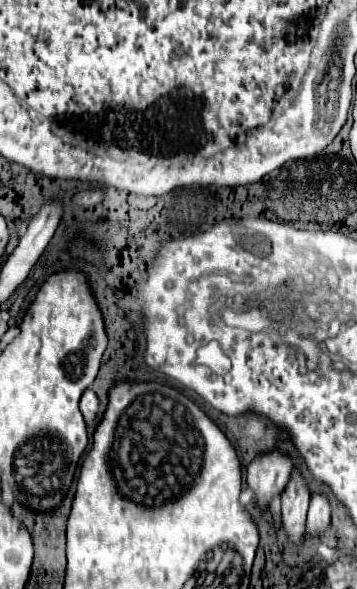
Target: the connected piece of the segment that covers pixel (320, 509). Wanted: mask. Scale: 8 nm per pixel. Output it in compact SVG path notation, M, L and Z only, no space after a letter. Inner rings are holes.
M321 493L311 495L311 505L307 513L307 535L319 537L331 521L331 505L329 499Z

